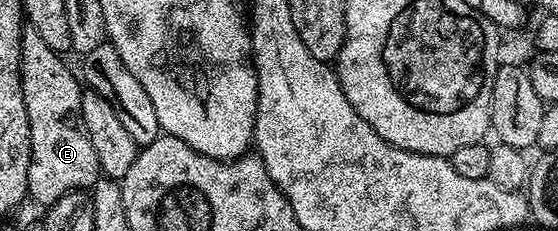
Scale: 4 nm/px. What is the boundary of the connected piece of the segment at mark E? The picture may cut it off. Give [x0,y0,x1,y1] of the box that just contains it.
[21,26,101,205]

